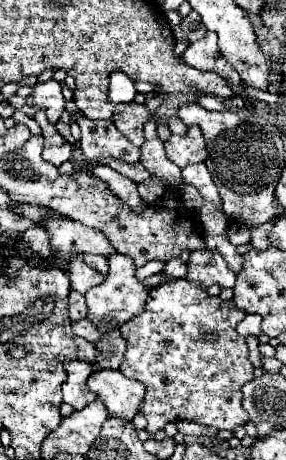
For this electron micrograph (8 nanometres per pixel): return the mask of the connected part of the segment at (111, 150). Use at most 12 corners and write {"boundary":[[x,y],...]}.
{"boundary":[[77,115],[89,161],[115,157],[137,163],[139,147],[111,121]]}

